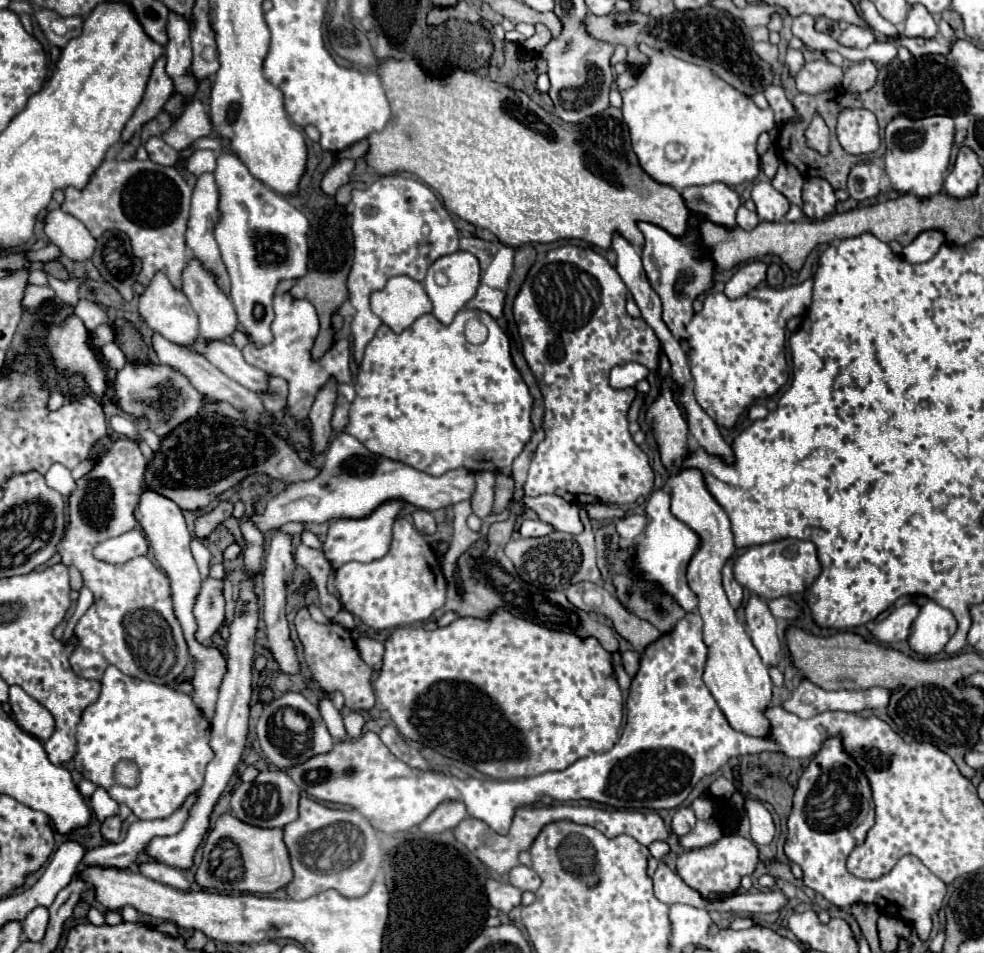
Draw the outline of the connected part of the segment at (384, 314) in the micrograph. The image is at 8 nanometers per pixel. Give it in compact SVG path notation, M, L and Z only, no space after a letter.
M392 277L382 291L372 293L372 311L394 333L408 329L420 315L432 311L432 303L422 283L410 277Z

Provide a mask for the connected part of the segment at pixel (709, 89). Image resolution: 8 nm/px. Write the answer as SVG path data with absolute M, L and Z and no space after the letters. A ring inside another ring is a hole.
M640 45L640 51L646 53L650 61L640 71L638 85L622 91L622 113L626 125L630 127L632 149L638 155L640 167L658 183L672 185L676 189L710 183L724 183L732 187L744 181L754 181L760 173L760 155L756 151L758 137L762 131L772 131L772 127L776 127L772 109L760 109L748 95L716 77L710 69L682 61L674 55L666 55L646 45ZM668 145L686 149L684 157L680 161L670 161L666 153Z

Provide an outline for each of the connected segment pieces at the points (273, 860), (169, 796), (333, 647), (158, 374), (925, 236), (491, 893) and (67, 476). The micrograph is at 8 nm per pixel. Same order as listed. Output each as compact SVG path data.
M232 813L218 817L204 843L204 857L194 873L194 881L204 889L240 891L240 893L274 893L292 881L292 865L282 829L256 829L242 823Z
M112 665L104 673L100 697L92 705L88 705L88 709L84 709L82 713L76 739L78 739L78 751L74 757L76 771L80 771L84 779L92 781L94 785L104 787L114 801L126 803L138 819L162 819L180 809L184 797L192 795L196 787L202 785L204 767L214 757L208 745L210 723L200 715L190 695L180 693L168 685L156 685L150 681L128 677Z
M300 609L294 619L298 639L304 647L304 657L310 667L312 679L322 687L326 695L340 691L346 699L346 709L350 711L368 711L374 707L374 689L372 689L372 669L360 659L356 643L350 637L350 631L336 623L316 623L308 609Z
M126 361L126 367L116 373L116 379L112 383L118 397L118 407L134 419L142 415L148 417L150 429L158 437L168 435L168 431L172 431L176 425L200 413L202 395L190 385L184 375L180 375L168 365L138 365Z
M924 231L916 237L916 241L912 241L902 249L902 259L908 263L930 261L942 243L944 243L944 235L940 231Z
M488 879L486 881L486 895L488 895L488 901L492 907L496 907L502 913L510 913L514 907L520 905L522 891L510 883L500 883L500 881Z
M60 463L52 465L52 467L48 469L48 473L44 475L44 479L46 479L46 483L48 483L52 489L56 489L58 493L62 493L64 497L72 495L72 489L76 489L76 481L74 481L72 473L70 473L64 465L60 465Z

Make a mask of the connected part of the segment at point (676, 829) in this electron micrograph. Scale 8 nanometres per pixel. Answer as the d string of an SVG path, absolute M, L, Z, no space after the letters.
M680 807L672 817L672 833L678 837L684 837L692 831L694 823L696 823L694 811L690 807Z

